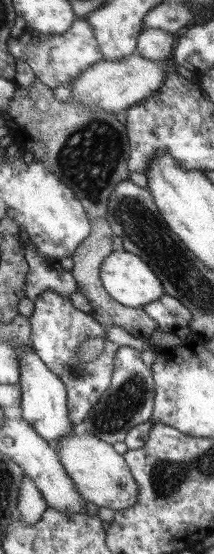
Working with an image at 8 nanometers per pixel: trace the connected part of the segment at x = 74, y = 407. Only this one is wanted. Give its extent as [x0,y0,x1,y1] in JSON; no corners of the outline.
[29,291,118,426]

